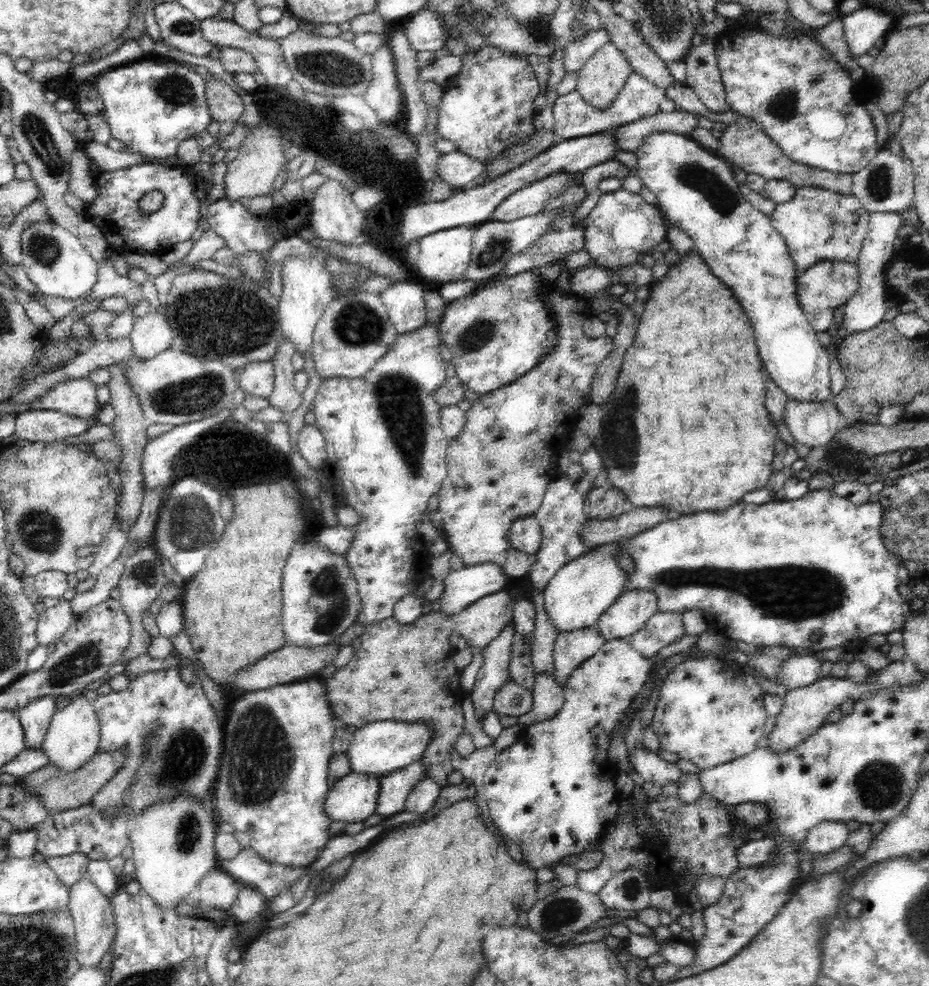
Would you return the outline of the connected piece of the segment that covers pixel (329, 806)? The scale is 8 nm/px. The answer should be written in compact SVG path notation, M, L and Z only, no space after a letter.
M350 772L328 789L324 812L330 821L364 822L376 812L381 778Z

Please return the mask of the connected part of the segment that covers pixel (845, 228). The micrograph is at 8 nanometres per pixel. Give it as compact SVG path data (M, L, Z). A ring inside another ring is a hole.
M813 186L797 187L788 202L776 205L771 225L786 241L796 270L805 271L819 262L854 262L858 260L869 230L870 211L853 194L838 194Z

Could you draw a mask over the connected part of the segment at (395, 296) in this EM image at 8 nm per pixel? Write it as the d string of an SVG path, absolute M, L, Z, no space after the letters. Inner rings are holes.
M418 282L394 283L379 293L395 330L408 334L426 323L424 286Z

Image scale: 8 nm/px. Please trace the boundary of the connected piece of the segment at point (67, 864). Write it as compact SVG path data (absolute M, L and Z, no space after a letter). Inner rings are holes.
M76 852L69 857L48 858L48 866L54 870L58 879L69 887L69 903L72 919L74 919L78 956L76 960L80 967L99 966L100 960L110 951L115 942L116 923L111 901L102 896L97 887L87 877L88 862L90 857Z

